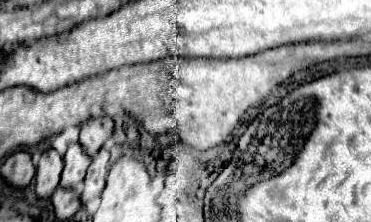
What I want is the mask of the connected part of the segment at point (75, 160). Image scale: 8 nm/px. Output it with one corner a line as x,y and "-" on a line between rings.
69,144
67,154
65,154
63,160
65,160
65,168
63,168
59,186
63,186
63,188
79,188
79,184
83,182
83,178
87,174
91,158
85,156
85,150
83,150
81,144

